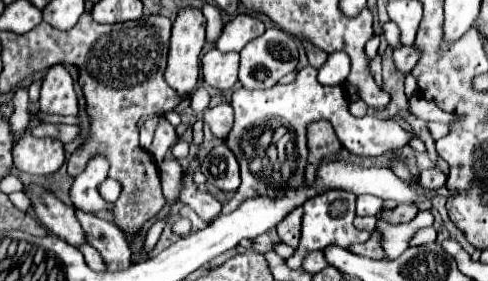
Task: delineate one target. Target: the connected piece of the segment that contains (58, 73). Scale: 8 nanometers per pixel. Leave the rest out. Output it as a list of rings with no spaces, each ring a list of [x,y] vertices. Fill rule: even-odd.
[[[57,64],[51,66],[41,82],[41,98],[39,98],[41,112],[47,114],[77,114],[77,94],[73,88],[71,74],[65,66]]]

